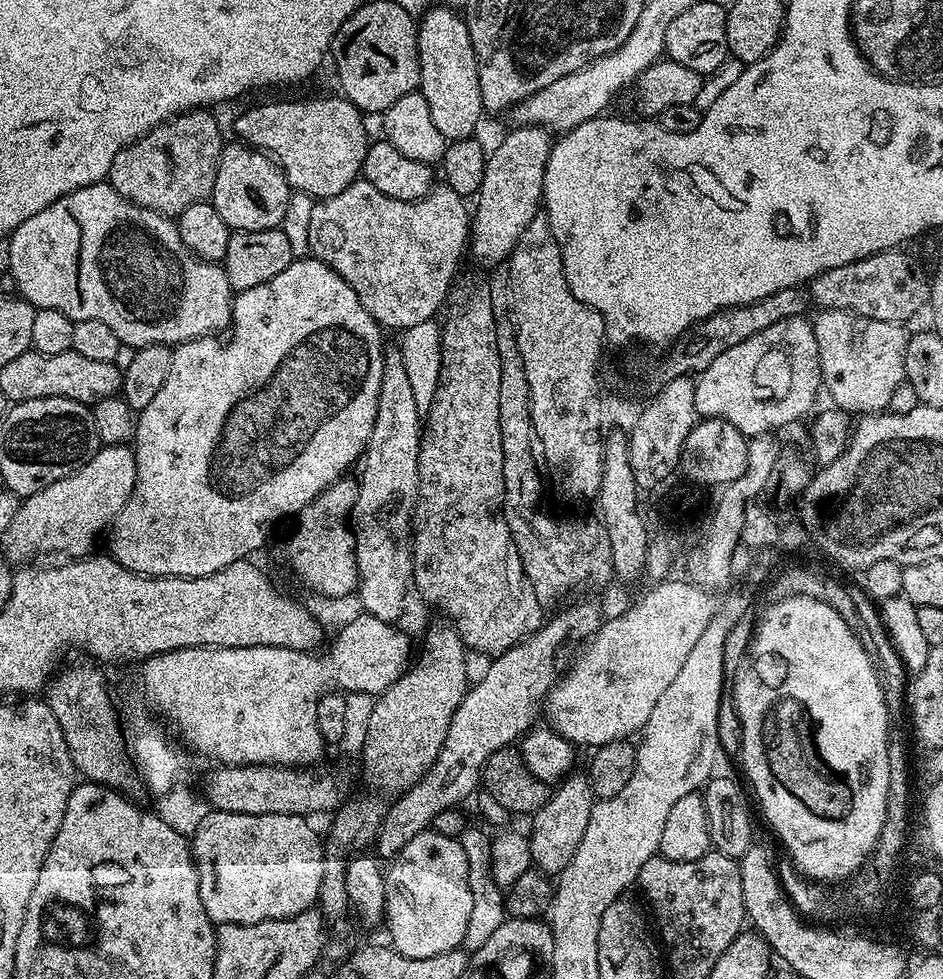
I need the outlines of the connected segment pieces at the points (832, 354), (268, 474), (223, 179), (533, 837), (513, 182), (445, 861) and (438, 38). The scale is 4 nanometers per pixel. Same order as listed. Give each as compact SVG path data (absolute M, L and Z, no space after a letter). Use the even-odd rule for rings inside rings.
M837 308L820 310L816 313L816 320L811 321L814 338L818 342L818 358L820 359L820 378L823 391L828 391L831 402L837 409L854 414L880 414L887 409L890 394L894 386L905 383L904 359L908 346L909 333L899 323L890 321L869 320L864 324L864 333L860 336L860 345L856 348L856 328L852 325L853 317L847 311Z
M296 258L290 266L286 266L286 270L282 270L282 274L270 278L270 282L250 286L245 292L236 292L232 302L231 332L232 337L225 344L209 334L175 345L170 374L166 374L162 390L158 390L150 406L137 415L134 437L136 485L126 506L122 506L110 525L110 555L132 572L141 572L144 576L205 576L251 557L251 552L258 551L267 542L268 531L279 520L299 514L314 497L341 479L347 473L344 471L355 460L357 463L367 449L382 386L382 328L364 309L356 291L329 264L315 258Z
M235 143L223 145L210 203L216 207L218 214L222 214L222 222L235 231L281 227L290 195L284 169L268 152L247 143Z
M569 775L563 782L557 783L546 806L539 808L531 817L532 832L529 831L527 837L532 862L548 878L559 877L560 872L570 866L570 860L578 850L578 842L582 842L582 834L586 834L586 822L590 822L594 803L592 785L587 775L576 775Z
M516 126L496 149L488 152L486 174L474 197L476 212L474 208L470 216L470 252L472 248L478 263L503 265L503 260L515 253L522 234L533 227L532 219L542 208L544 171L553 143L553 137L542 127Z
M425 830L414 834L410 842L386 868L384 881L384 915L391 947L406 958L430 958L434 954L460 948L466 934L466 922L470 922L470 906L474 898L468 881L468 859L466 850L455 835Z
M443 6L429 11L418 24L418 46L420 47L418 90L430 106L434 126L438 126L440 133L449 142L475 137L480 116L485 115L485 110L482 90L478 86L478 62L474 58L474 42L470 42L467 19L459 11Z

